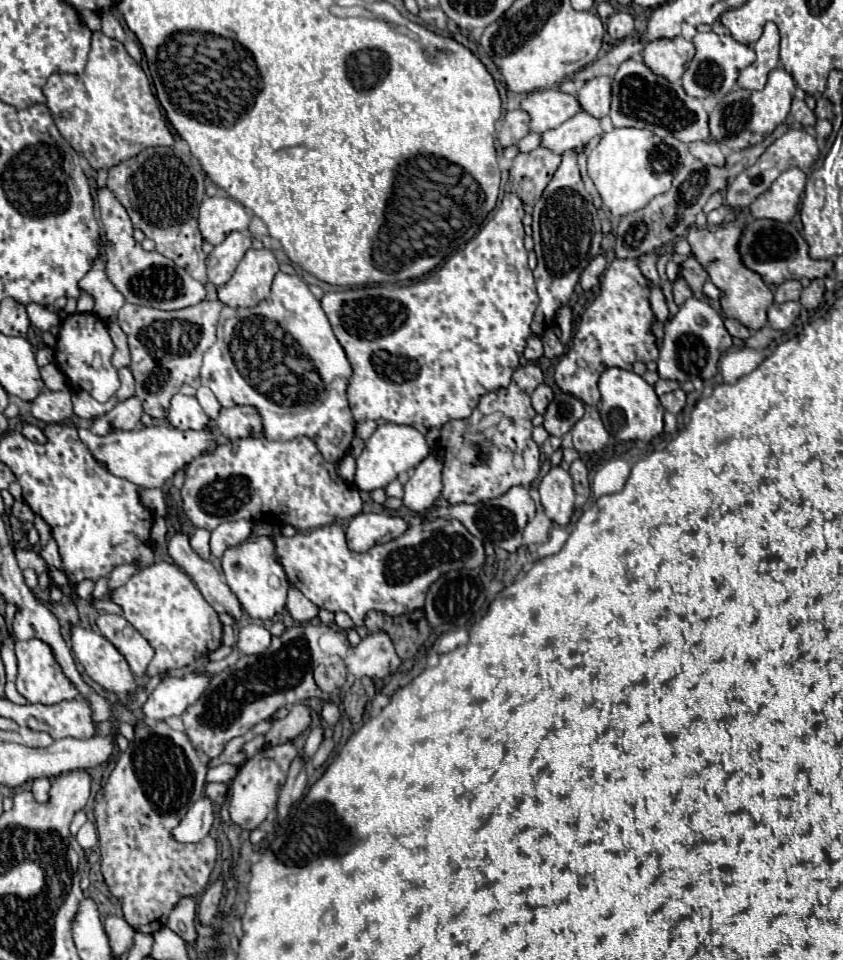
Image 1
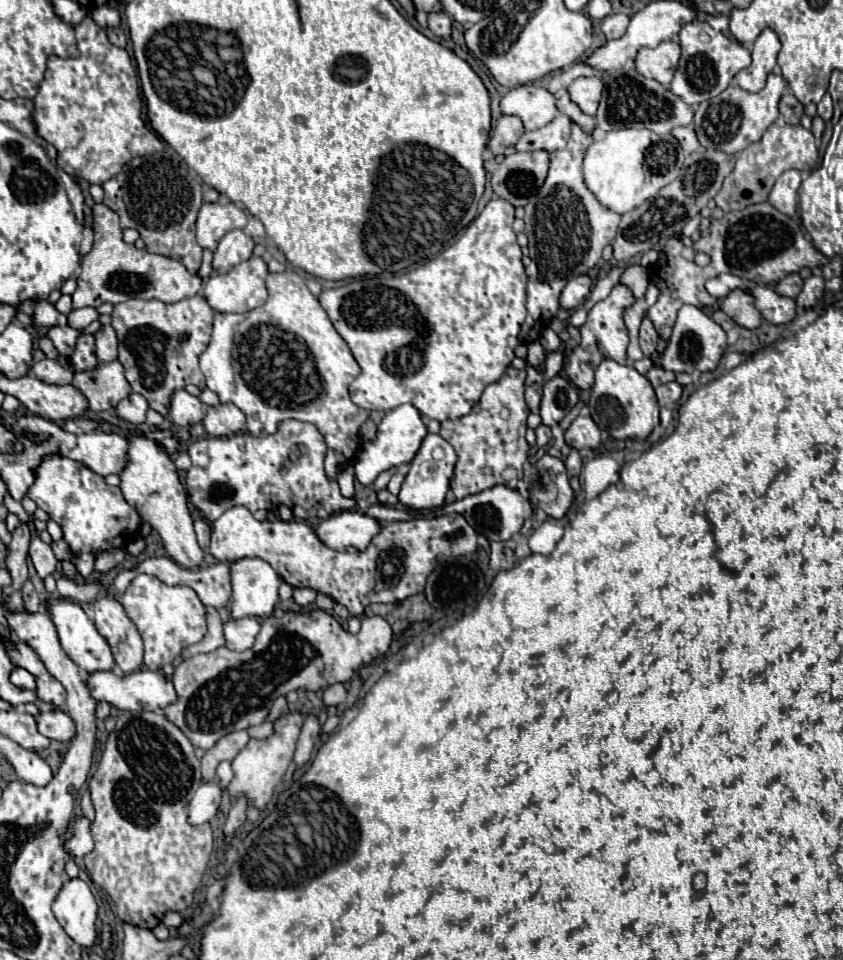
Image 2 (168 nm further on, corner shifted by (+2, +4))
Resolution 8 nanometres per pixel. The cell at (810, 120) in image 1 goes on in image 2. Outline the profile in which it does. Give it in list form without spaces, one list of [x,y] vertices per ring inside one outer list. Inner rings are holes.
[[[786,91],[782,95],[782,99],[780,99],[780,115],[790,125],[798,125],[800,123],[800,117],[804,115],[802,103],[790,91]]]

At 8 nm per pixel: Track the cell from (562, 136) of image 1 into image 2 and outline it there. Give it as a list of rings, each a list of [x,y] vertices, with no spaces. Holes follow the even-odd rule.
[[[556,115],[550,125],[544,125],[542,129],[528,131],[520,137],[516,143],[516,151],[554,151],[554,149],[564,149],[566,141],[570,137],[570,125],[572,121],[566,115]]]

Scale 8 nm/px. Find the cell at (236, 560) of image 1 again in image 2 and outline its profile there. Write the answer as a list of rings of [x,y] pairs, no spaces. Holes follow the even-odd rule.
[[[240,559],[232,565],[232,617],[270,617],[282,577],[262,559]]]

